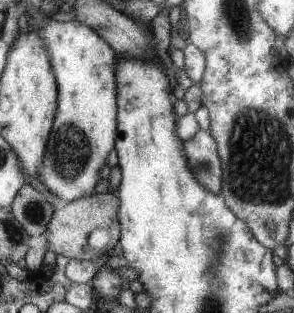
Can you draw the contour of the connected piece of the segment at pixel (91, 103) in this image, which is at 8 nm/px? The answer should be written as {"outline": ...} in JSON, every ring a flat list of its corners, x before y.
{"outline":[[73,20,50,22,38,27,36,33,44,41,50,55,58,87,57,111,46,145,39,180,60,198,59,206,93,195,100,178,100,169,108,154,115,149,117,129,117,80,114,49,92,27]]}

